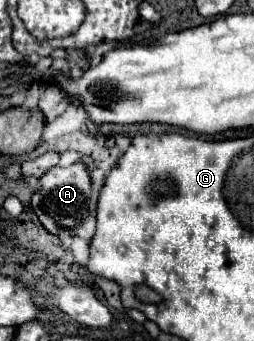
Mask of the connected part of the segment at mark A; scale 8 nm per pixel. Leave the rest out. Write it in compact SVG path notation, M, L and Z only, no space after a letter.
M74 163L70 167L52 167L40 177L40 189L32 195L32 211L38 215L44 229L62 241L70 241L76 229L88 217L90 201L90 175L84 163Z

